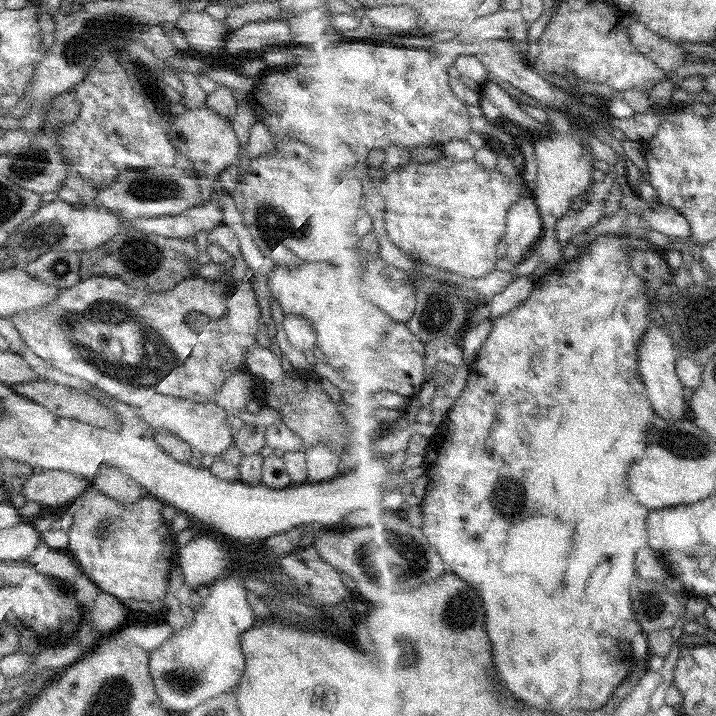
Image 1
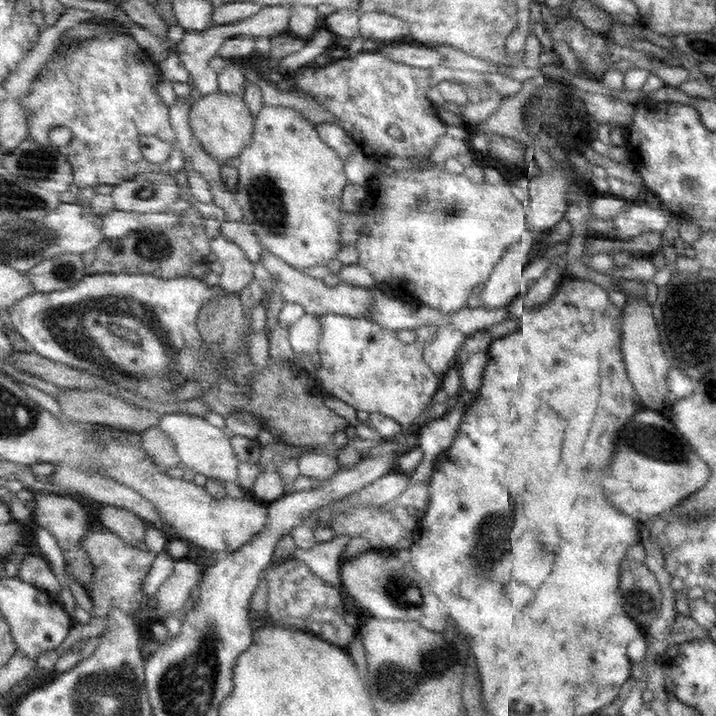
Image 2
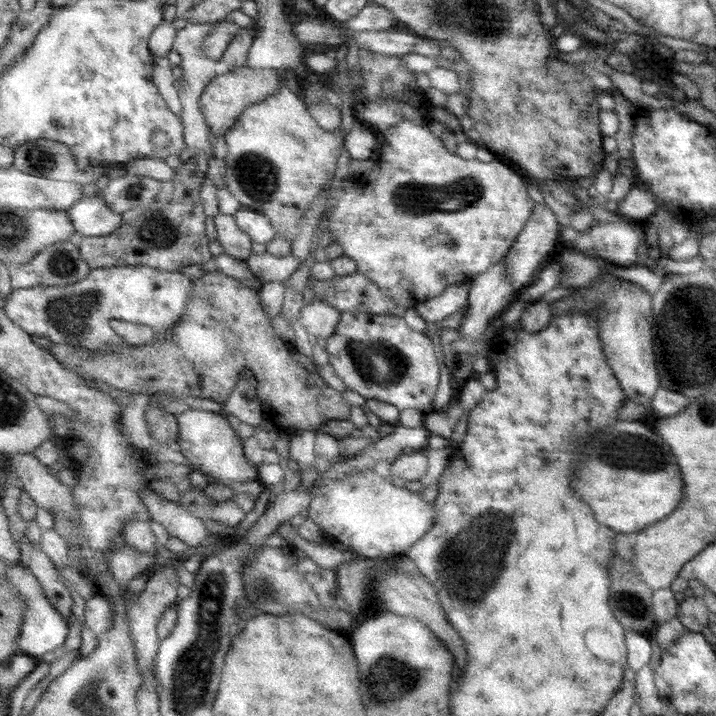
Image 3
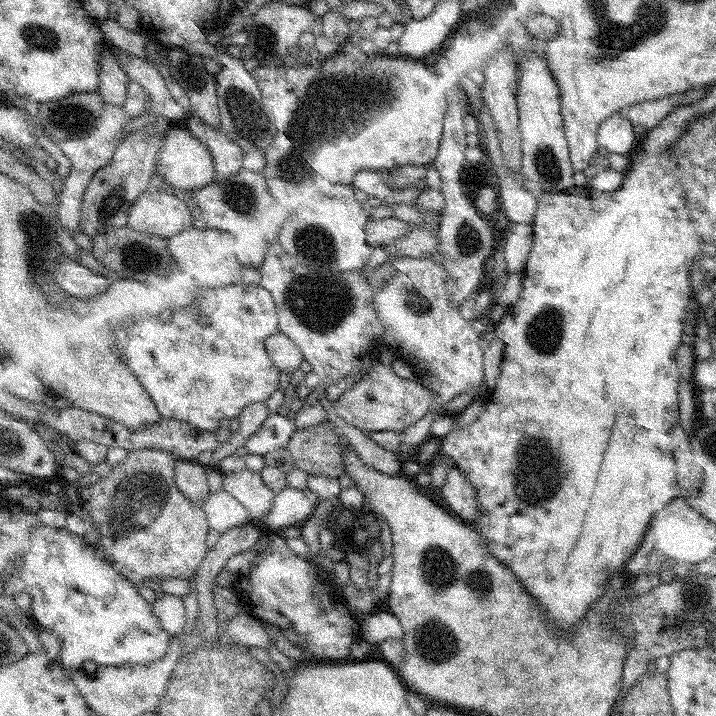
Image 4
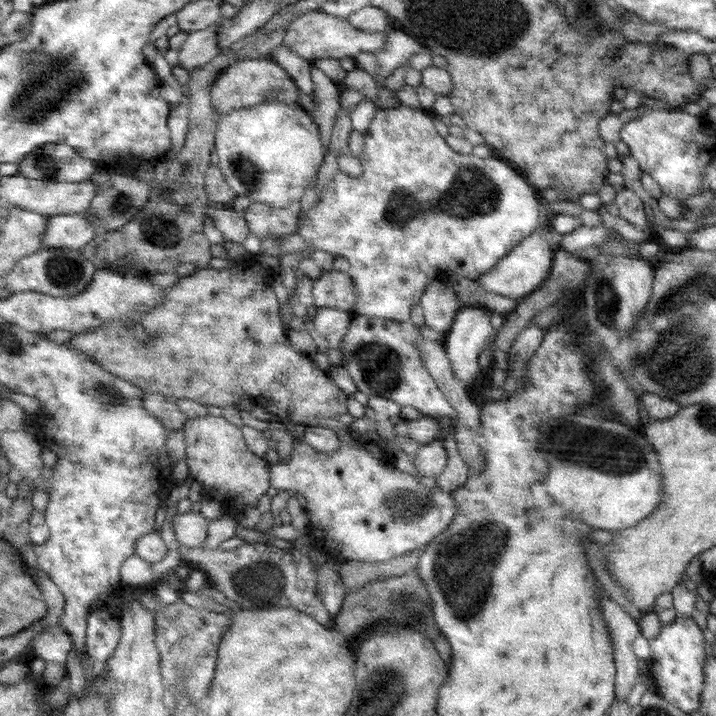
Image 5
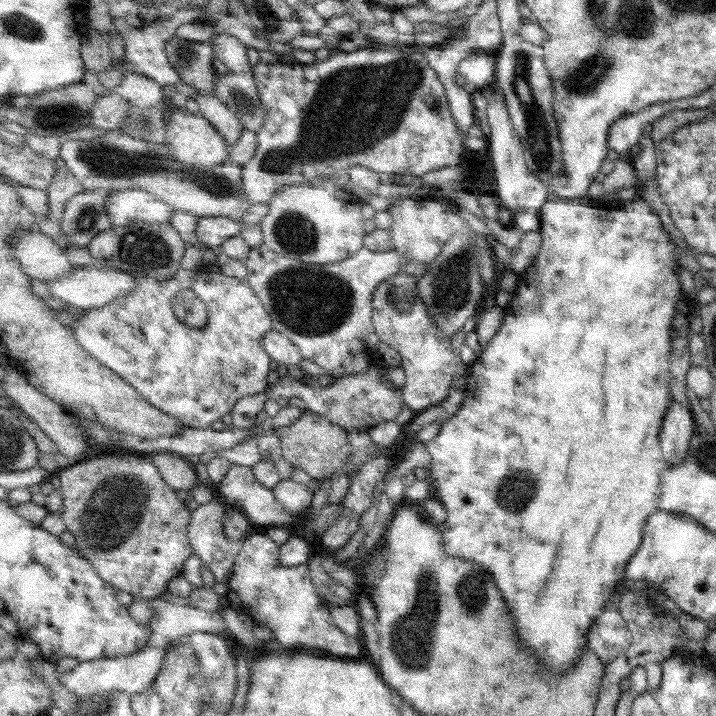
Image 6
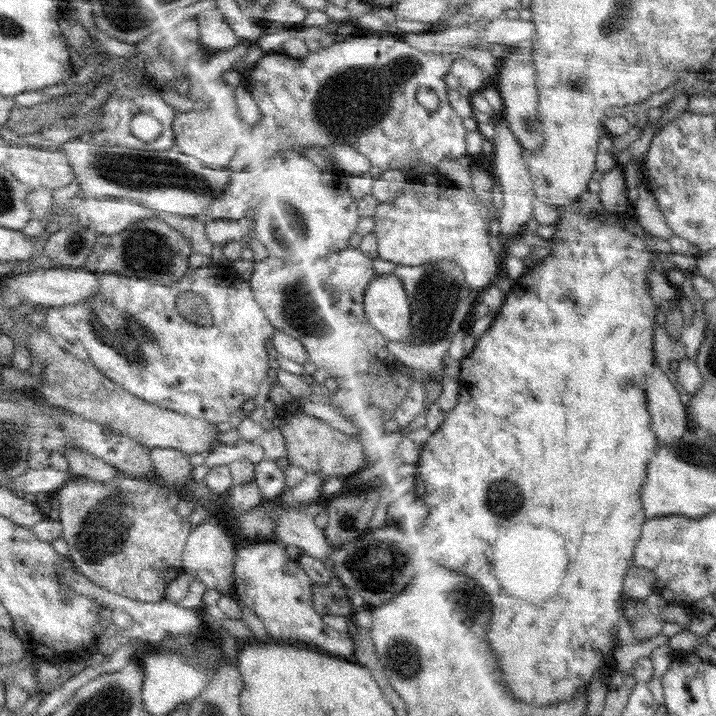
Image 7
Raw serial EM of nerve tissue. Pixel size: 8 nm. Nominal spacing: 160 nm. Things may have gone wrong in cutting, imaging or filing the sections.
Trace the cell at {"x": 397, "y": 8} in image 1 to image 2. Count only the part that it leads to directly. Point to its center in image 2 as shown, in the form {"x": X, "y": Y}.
{"x": 376, "y": 26}

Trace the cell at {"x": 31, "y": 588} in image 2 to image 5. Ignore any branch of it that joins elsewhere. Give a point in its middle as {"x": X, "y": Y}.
{"x": 55, "y": 645}

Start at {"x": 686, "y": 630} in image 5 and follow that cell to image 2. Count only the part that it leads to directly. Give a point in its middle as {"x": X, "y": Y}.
{"x": 699, "y": 673}

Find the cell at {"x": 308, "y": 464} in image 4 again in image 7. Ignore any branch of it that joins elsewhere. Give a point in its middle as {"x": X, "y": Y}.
{"x": 314, "y": 443}

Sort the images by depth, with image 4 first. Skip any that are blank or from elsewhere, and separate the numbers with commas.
4, 6, 7, 1, 2, 3, 5

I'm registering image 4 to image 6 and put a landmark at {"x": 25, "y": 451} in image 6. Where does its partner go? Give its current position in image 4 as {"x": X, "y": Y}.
{"x": 36, "y": 454}

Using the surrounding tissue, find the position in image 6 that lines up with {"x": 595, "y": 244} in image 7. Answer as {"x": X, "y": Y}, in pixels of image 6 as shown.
{"x": 597, "y": 248}

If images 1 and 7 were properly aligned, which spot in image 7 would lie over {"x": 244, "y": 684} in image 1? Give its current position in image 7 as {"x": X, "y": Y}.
{"x": 239, "y": 690}

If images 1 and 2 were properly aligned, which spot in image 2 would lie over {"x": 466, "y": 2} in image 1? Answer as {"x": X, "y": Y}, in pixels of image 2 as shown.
{"x": 473, "y": 11}

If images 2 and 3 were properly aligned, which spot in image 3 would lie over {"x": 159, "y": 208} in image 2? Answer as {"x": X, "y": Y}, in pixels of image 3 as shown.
{"x": 159, "y": 197}

